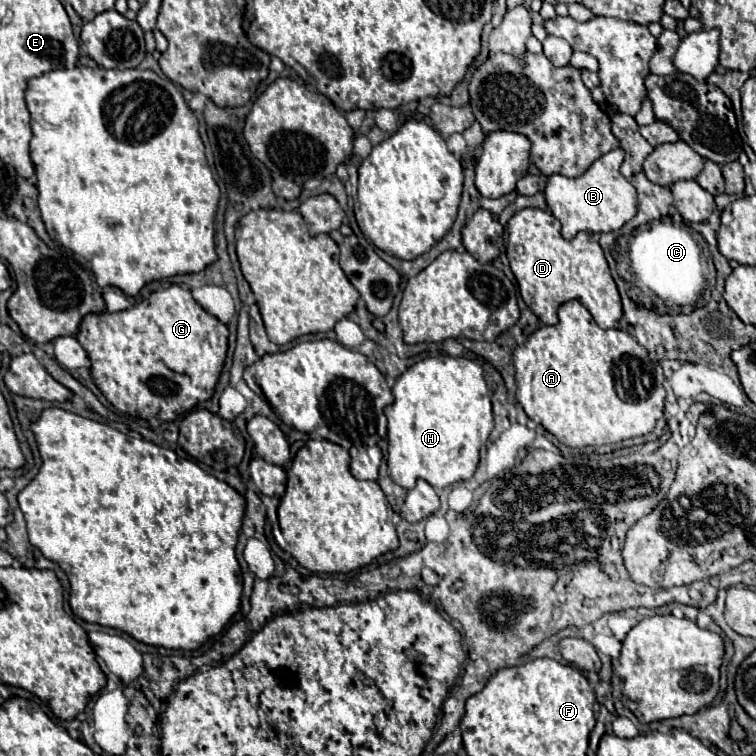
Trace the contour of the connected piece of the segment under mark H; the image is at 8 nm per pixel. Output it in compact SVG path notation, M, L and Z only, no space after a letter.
M432 356L410 366L392 388L394 404L384 412L388 418L388 474L404 488L414 488L416 480L422 478L434 488L446 488L450 484L470 480L478 468L480 446L488 440L494 418L490 390L484 382L484 370L480 364L468 358Z

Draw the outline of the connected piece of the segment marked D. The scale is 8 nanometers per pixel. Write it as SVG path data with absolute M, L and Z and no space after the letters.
M524 208L516 212L508 222L508 243L506 255L510 268L516 276L520 296L526 302L526 306L540 318L542 324L556 324L558 308L568 300L580 300L596 320L600 328L614 328L618 320L622 318L622 300L616 288L616 282L610 274L610 266L606 262L606 256L600 248L600 244L592 238L588 232L578 232L572 240L564 240L560 234L560 222L548 212L540 208Z

